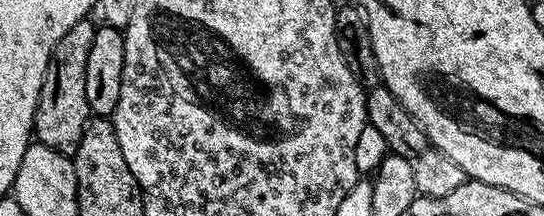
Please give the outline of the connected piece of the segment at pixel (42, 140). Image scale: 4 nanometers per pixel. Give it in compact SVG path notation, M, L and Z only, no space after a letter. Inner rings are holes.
M88 19L73 23L73 27L61 35L57 47L53 47L41 87L33 133L38 144L58 153L75 154L81 143L81 135L85 135L85 127L93 117L89 99L85 99L85 63L89 60L89 47L93 47L93 35L97 28L93 21Z

